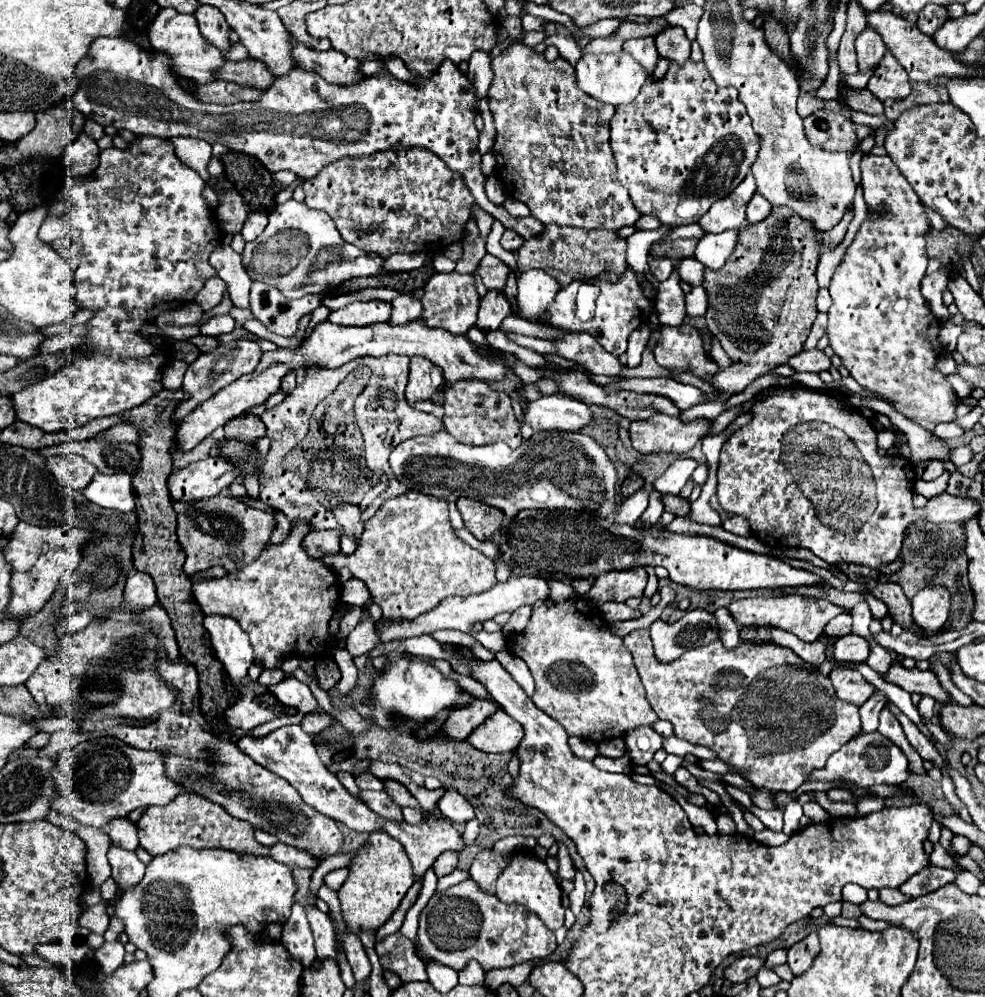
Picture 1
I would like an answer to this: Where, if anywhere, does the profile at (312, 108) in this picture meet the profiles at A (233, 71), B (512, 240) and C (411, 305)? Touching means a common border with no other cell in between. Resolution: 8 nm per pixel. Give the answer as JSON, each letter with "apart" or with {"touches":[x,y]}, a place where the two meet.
{"A":{"touches":[270,84]},"B":{"touches":[516,231]},"C":"apart"}

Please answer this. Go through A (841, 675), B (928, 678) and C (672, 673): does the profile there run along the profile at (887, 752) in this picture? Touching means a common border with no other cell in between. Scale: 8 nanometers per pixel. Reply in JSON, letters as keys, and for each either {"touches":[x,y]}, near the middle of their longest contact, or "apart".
{"A":"apart","B":"apart","C":{"touches":[831,755]}}

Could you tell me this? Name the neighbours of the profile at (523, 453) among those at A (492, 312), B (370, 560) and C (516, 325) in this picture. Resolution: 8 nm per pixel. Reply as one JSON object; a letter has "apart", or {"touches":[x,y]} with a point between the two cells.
{"A":"apart","B":{"touches":[426,494]},"C":"apart"}

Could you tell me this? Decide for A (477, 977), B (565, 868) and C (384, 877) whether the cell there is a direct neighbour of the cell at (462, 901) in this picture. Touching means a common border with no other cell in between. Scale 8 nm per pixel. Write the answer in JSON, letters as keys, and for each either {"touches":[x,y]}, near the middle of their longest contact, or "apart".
{"A":{"touches":[476,961]},"B":"apart","C":"apart"}

